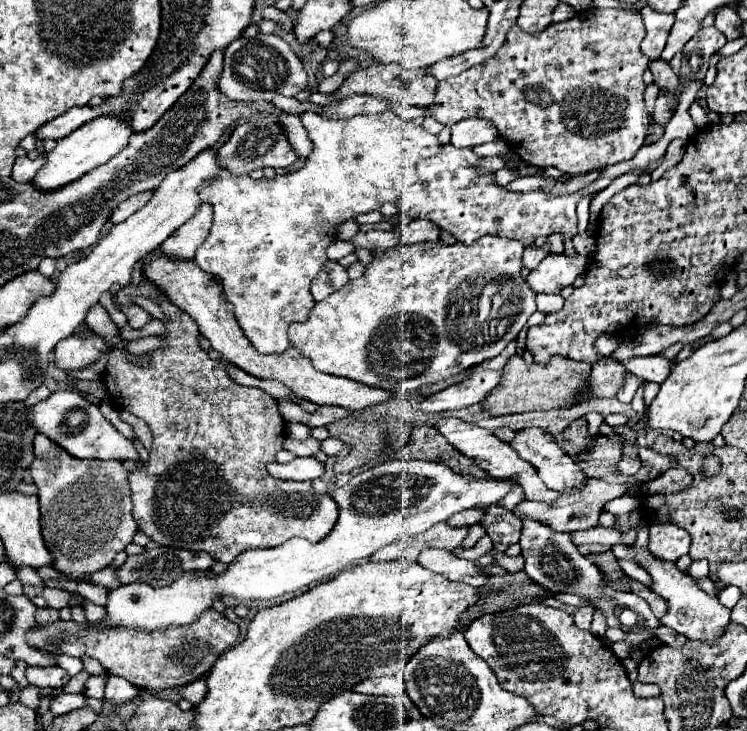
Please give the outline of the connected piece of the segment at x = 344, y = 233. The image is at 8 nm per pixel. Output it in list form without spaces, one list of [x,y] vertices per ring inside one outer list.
[[[349,219],[349,221],[345,221],[345,223],[339,223],[339,225],[337,225],[337,239],[349,241],[357,231],[359,231],[359,223],[357,223],[355,219]]]

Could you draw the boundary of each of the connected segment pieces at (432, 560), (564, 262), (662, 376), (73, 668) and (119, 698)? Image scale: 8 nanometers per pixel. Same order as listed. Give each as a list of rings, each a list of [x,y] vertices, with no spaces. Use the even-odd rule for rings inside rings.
[[[435,547],[423,549],[417,557],[417,563],[429,571],[445,575],[451,581],[461,581],[473,587],[483,587],[489,581],[489,575],[483,573],[483,567],[479,563],[459,559],[453,553]]]
[[[547,255],[537,269],[527,275],[527,285],[533,293],[561,293],[563,287],[571,285],[577,275],[587,271],[589,259],[577,255],[575,259],[567,255]]]
[[[661,355],[639,357],[639,359],[633,359],[631,363],[627,363],[627,369],[645,381],[653,381],[653,383],[661,385],[669,375],[669,359],[665,359]]]
[[[55,655],[59,661],[59,667],[63,667],[69,675],[77,675],[79,671],[83,671],[83,663],[77,657],[69,657],[69,655]]]
[[[109,675],[107,687],[105,687],[105,701],[109,701],[111,705],[123,705],[123,703],[135,699],[137,695],[139,695],[139,689],[133,687],[127,679]]]

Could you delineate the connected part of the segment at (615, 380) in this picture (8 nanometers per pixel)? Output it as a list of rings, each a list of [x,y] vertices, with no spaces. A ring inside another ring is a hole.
[[[613,357],[601,359],[599,363],[593,365],[593,371],[587,381],[587,389],[581,395],[581,399],[585,399],[585,397],[615,397],[615,393],[623,385],[627,373],[629,371],[625,369],[625,365],[621,365]]]

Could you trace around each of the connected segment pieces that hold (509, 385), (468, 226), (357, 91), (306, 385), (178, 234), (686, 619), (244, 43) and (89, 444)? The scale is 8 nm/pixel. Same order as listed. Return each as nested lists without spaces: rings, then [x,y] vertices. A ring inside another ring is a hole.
[[[513,355],[503,367],[503,379],[497,391],[493,391],[487,399],[487,411],[491,415],[511,415],[511,413],[529,413],[529,411],[551,411],[551,409],[567,409],[577,403],[577,395],[581,395],[585,387],[585,375],[589,375],[591,365],[581,361],[571,361],[565,357],[553,357],[545,367],[533,363],[527,365],[523,357]]]
[[[443,145],[439,155],[417,163],[419,179],[397,199],[399,213],[409,219],[429,219],[467,245],[483,235],[517,239],[523,245],[533,245],[537,237],[549,237],[553,233],[563,237],[577,235],[575,207],[581,193],[561,197],[551,197],[543,191],[509,193],[495,185],[493,173],[479,175],[477,161],[479,157],[471,149]]]
[[[373,63],[367,69],[361,71],[353,71],[343,83],[341,87],[331,95],[331,99],[347,99],[349,95],[373,95],[373,97],[381,97],[381,99],[397,99],[401,103],[407,105],[415,105],[415,107],[429,107],[429,103],[435,103],[435,89],[437,81],[433,79],[433,75],[429,75],[429,71],[425,69],[415,69],[415,71],[403,71],[397,63]]]
[[[147,253],[141,259],[143,265],[143,273],[147,275],[149,281],[153,281],[157,287],[161,287],[167,297],[185,313],[189,313],[199,329],[201,335],[205,339],[211,341],[211,347],[215,351],[219,351],[225,359],[229,359],[233,365],[237,365],[239,369],[243,369],[245,373],[259,377],[259,379],[275,379],[281,381],[283,385],[287,385],[291,389],[293,395],[307,399],[315,405],[333,405],[333,407],[343,407],[347,411],[363,411],[371,405],[389,401],[393,397],[391,391],[381,391],[377,387],[369,387],[345,377],[333,377],[333,375],[325,375],[313,369],[313,365],[309,363],[307,357],[301,355],[301,351],[297,351],[295,347],[287,349],[281,355],[261,355],[257,353],[257,349],[249,343],[249,339],[245,339],[235,315],[233,315],[233,305],[229,305],[229,301],[225,299],[223,287],[213,279],[213,275],[201,271],[201,267],[193,263],[173,263],[173,259],[165,259],[165,255],[157,253]]]
[[[203,201],[201,207],[197,209],[197,215],[193,215],[193,219],[189,219],[185,225],[181,225],[181,229],[177,229],[173,235],[165,239],[165,243],[161,245],[161,251],[169,257],[177,257],[183,261],[193,259],[197,247],[209,235],[211,215],[213,215],[213,209],[209,207],[209,203]]]
[[[629,545],[631,549],[631,555],[633,555],[633,561],[643,567],[649,575],[651,575],[651,585],[649,589],[653,593],[657,593],[659,597],[663,597],[667,601],[667,615],[661,619],[667,627],[675,629],[677,633],[685,635],[687,639],[695,639],[695,641],[703,641],[703,643],[715,643],[727,629],[729,625],[729,615],[731,615],[731,609],[723,607],[719,603],[717,597],[713,595],[707,595],[691,575],[683,573],[677,569],[675,563],[669,563],[669,561],[661,561],[657,557],[653,557],[653,553],[649,549],[641,551],[641,549],[635,549],[633,545]]]
[[[263,35],[257,37],[241,37],[225,49],[223,73],[219,79],[219,91],[235,101],[271,101],[277,93],[295,97],[297,93],[307,89],[307,73],[299,57],[289,49],[289,45],[279,35]]]
[[[55,391],[47,401],[41,401],[29,409],[29,423],[35,431],[49,437],[53,443],[63,447],[77,459],[115,459],[115,461],[139,461],[139,453],[133,441],[123,437],[99,411],[97,405],[89,403],[75,391]]]

